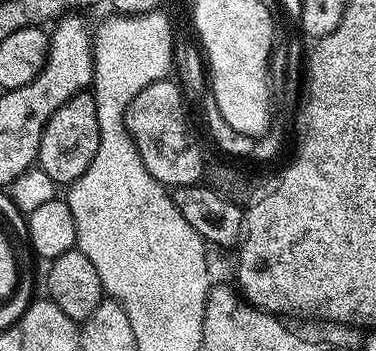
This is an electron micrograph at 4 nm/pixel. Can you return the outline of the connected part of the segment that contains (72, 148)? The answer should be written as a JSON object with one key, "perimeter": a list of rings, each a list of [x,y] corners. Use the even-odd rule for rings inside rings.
{"perimeter":[[[91,93],[76,94],[46,124],[40,141],[39,169],[44,170],[55,184],[70,184],[90,168],[90,160],[98,152],[98,140],[100,129],[98,128],[98,108]]]}

